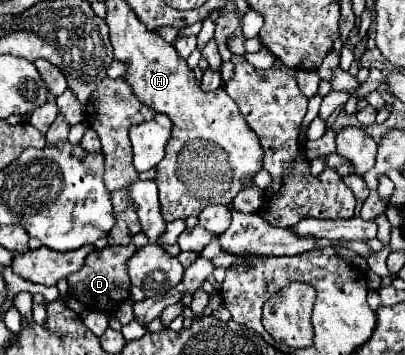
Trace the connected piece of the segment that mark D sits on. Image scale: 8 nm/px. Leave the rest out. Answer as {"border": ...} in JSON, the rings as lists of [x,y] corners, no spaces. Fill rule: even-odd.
{"border":[[[110,245],[106,249],[94,251],[92,257],[86,259],[84,267],[68,275],[68,295],[74,295],[76,301],[80,301],[88,309],[96,309],[102,313],[112,313],[116,307],[120,307],[130,297],[130,279],[126,277],[126,261],[134,255],[136,245]]]}

